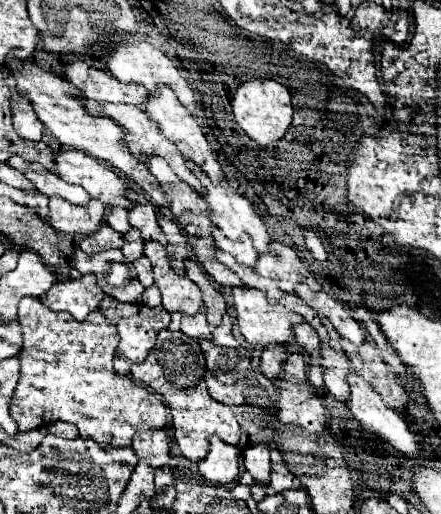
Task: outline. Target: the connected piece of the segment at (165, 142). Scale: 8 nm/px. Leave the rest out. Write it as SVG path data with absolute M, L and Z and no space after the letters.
M103 104L103 110L109 118L121 124L127 132L147 142L155 150L155 154L161 156L183 182L187 182L201 196L205 194L205 188L201 186L197 176L187 166L187 160L183 158L183 154L177 150L177 146L169 138L163 136L159 126L147 116L145 110L141 110L139 106L131 106L131 104Z

